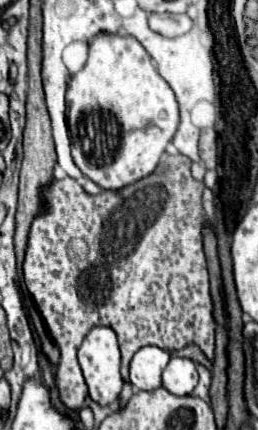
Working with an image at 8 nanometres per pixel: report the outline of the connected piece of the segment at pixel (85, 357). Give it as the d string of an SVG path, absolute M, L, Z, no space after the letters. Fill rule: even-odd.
M95 327L89 331L89 335L85 337L85 341L79 347L79 365L89 389L89 397L99 405L99 407L107 407L113 401L117 401L123 381L119 375L119 363L121 363L121 355L119 355L119 345L117 345L117 337L113 333L113 329L109 327Z

